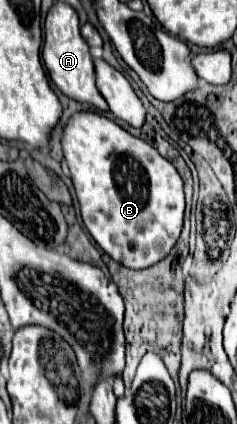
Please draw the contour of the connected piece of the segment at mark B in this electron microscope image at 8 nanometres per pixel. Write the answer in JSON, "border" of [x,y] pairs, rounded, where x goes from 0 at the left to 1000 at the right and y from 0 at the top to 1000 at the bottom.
{"border":[[[409,262],[308,267],[257,309],[257,347],[300,403],[300,427],[325,455],[342,517],[401,573],[477,616],[544,634],[612,634],[696,611],[772,545],[781,502],[772,422],[730,394],[730,384],[705,380],[646,342],[629,342],[595,323],[553,318],[477,281],[435,276]]]}

